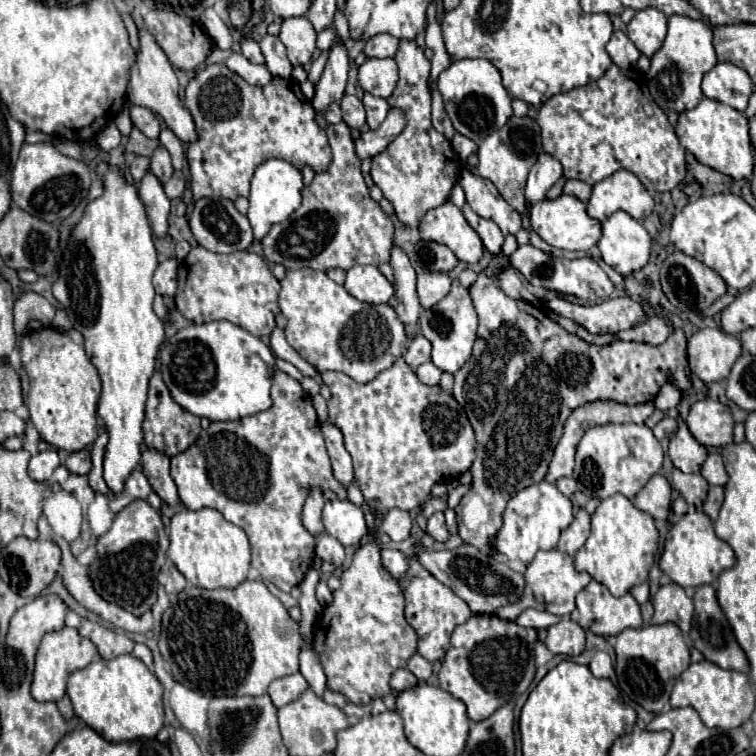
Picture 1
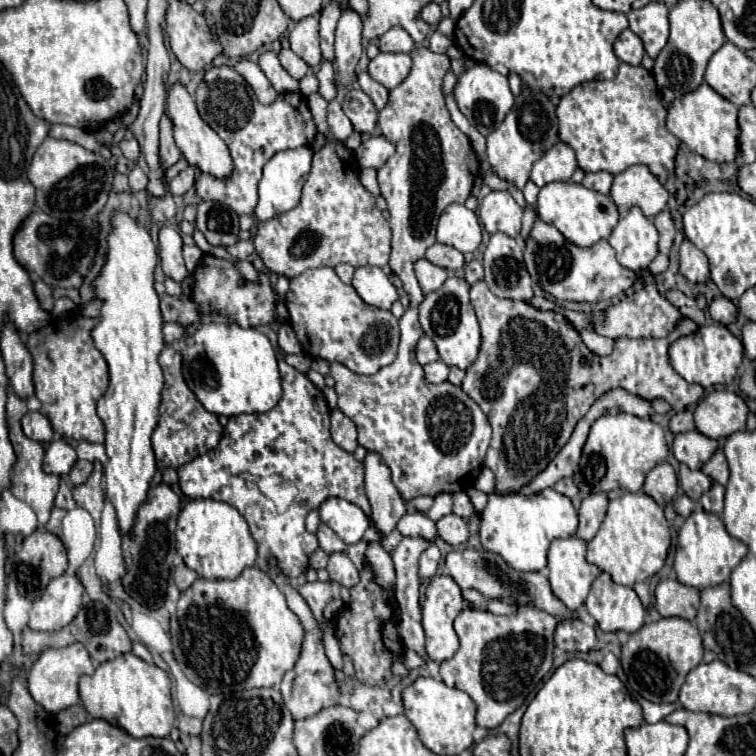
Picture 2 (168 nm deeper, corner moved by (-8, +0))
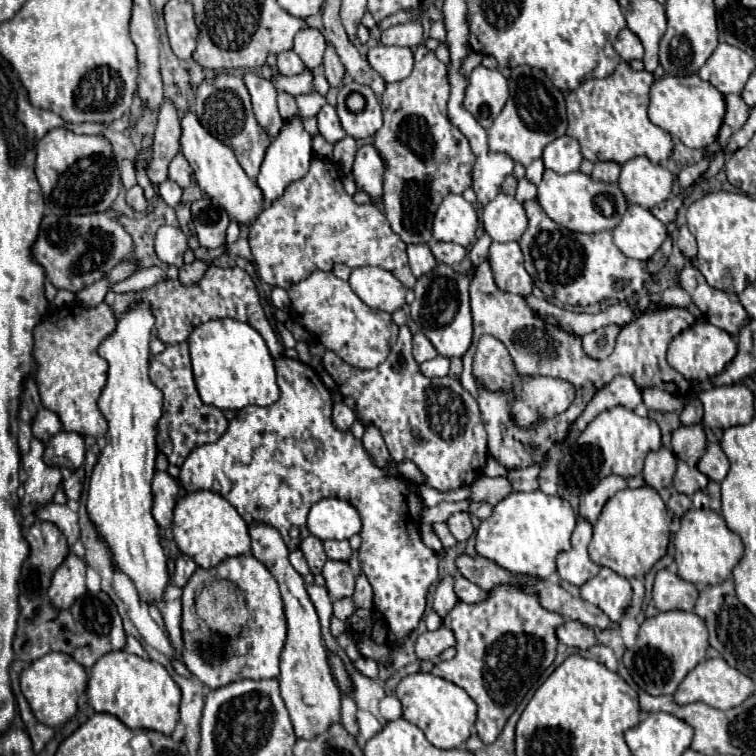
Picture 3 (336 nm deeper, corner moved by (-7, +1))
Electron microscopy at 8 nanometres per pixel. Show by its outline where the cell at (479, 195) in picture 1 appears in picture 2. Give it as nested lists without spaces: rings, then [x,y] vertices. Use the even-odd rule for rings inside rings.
[[[490,191],[478,207],[478,219],[488,233],[502,231],[510,237],[518,237],[522,213],[524,211],[508,191]]]

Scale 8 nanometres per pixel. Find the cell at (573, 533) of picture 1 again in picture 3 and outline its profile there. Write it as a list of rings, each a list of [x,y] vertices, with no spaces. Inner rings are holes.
[[[615,474],[603,478],[603,482],[599,482],[599,484],[583,498],[583,502],[581,502],[581,506],[579,506],[579,518],[587,518],[591,524],[595,524],[597,518],[599,518],[599,514],[601,514],[601,510],[603,510],[603,506],[605,506],[605,502],[607,502],[615,492],[619,492],[619,490],[623,490],[623,488],[627,488],[627,478],[615,476]]]

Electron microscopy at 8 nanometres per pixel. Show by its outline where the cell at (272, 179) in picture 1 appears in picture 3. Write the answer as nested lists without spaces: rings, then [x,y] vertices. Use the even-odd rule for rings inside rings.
[[[299,116],[287,118],[285,124],[281,126],[277,138],[269,144],[265,160],[261,164],[261,172],[257,176],[257,184],[263,190],[263,196],[267,202],[273,202],[275,198],[279,198],[279,194],[283,194],[283,190],[287,188],[289,182],[295,182],[299,178],[303,178],[303,174],[307,174],[309,170],[309,162],[313,158],[313,150],[311,150],[311,134],[303,128],[303,122]]]

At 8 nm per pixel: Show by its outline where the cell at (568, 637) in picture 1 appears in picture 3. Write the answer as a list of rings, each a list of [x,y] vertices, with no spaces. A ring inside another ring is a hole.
[[[567,620],[565,624],[561,624],[557,628],[557,638],[565,646],[575,646],[575,648],[591,648],[597,644],[595,630],[577,620]]]

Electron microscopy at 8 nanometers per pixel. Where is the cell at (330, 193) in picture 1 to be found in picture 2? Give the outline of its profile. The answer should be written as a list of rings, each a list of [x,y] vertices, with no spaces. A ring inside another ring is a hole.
[[[328,139],[314,155],[300,205],[256,227],[254,245],[268,271],[292,279],[312,267],[336,267],[340,263],[350,263],[352,267],[384,267],[388,263],[392,239],[390,225],[376,207],[372,193],[360,183],[356,167],[354,153],[340,139]]]

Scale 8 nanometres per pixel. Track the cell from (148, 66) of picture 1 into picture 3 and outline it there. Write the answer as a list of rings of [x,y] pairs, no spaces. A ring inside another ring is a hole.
[[[187,112],[183,116],[181,128],[183,128],[181,152],[187,158],[187,162],[191,164],[191,168],[195,170],[195,180],[197,180],[199,188],[207,196],[217,200],[235,222],[249,226],[249,222],[253,222],[259,216],[261,208],[263,208],[261,188],[239,166],[233,150],[229,146],[225,146],[223,142],[219,142],[215,136],[211,136],[207,130],[203,130],[203,126],[193,116],[193,112]]]

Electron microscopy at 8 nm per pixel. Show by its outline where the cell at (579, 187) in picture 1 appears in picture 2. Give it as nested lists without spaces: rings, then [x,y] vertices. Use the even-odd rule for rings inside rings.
[[[598,171],[598,173],[586,173],[586,177],[584,177],[584,181],[582,181],[582,185],[584,187],[588,187],[588,189],[594,189],[594,191],[598,191],[598,193],[608,193],[610,191],[610,187],[612,187],[612,175],[610,173],[606,173],[606,171]]]

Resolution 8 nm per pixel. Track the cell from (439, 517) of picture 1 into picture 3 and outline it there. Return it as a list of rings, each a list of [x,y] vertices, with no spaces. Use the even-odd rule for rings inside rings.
[[[459,512],[459,514],[453,514],[449,520],[447,520],[447,524],[449,524],[449,530],[451,530],[451,534],[459,540],[459,542],[465,542],[471,534],[473,534],[473,524],[471,524],[471,518],[469,518],[469,514],[467,512]]]

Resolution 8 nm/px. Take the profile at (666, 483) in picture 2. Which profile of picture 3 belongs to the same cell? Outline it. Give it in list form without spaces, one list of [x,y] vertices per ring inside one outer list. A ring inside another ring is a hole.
[[[661,446],[657,452],[649,452],[643,468],[643,478],[647,486],[655,490],[671,486],[671,478],[675,476],[675,464],[677,464],[677,458],[665,446]]]

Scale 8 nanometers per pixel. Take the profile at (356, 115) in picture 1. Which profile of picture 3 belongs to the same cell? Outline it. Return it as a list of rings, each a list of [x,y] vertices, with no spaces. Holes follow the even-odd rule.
[[[349,82],[349,84],[343,84],[339,88],[337,114],[339,114],[339,122],[341,122],[343,130],[347,132],[347,136],[353,136],[353,138],[373,136],[381,128],[381,124],[383,124],[383,120],[381,120],[381,106],[379,106],[373,90],[369,86],[365,86],[365,84],[357,84],[357,82]],[[351,92],[359,92],[367,100],[363,112],[359,112],[359,114],[349,112],[347,106],[345,106],[345,98]]]

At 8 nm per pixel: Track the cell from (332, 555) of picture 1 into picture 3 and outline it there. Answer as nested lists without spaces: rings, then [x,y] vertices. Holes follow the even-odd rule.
[[[327,560],[323,566],[323,578],[325,578],[325,588],[331,600],[349,598],[355,590],[355,576],[347,562]]]

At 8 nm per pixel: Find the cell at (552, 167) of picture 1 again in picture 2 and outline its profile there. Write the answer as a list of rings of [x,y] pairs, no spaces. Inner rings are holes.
[[[556,143],[540,161],[534,163],[530,179],[538,187],[544,187],[556,181],[568,181],[576,171],[576,167],[578,165],[576,165],[574,151],[564,143]]]

